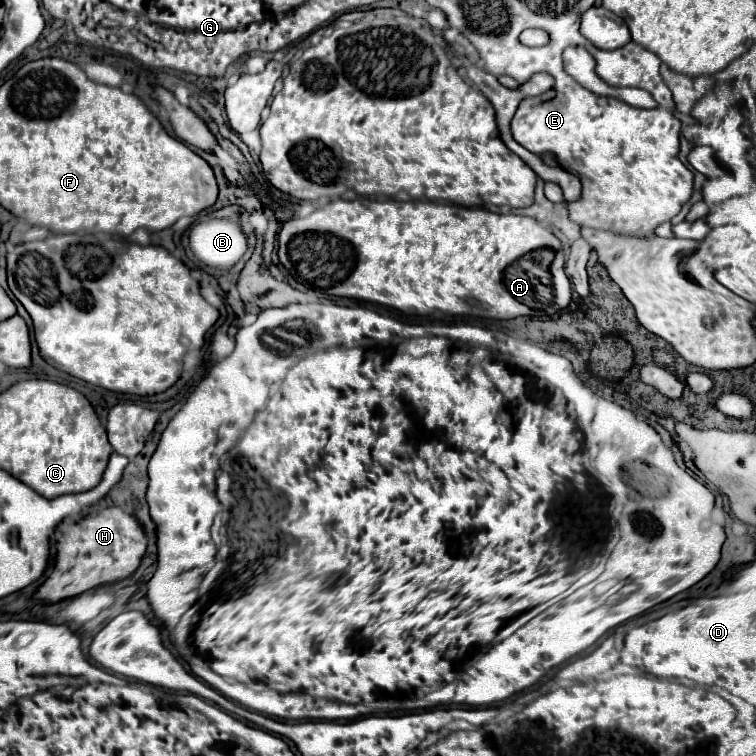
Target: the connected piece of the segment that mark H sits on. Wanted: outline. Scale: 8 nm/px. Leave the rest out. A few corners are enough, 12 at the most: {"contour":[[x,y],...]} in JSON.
{"contour":[[120,508],[58,532],[36,592],[58,602],[138,568],[144,530]]}

